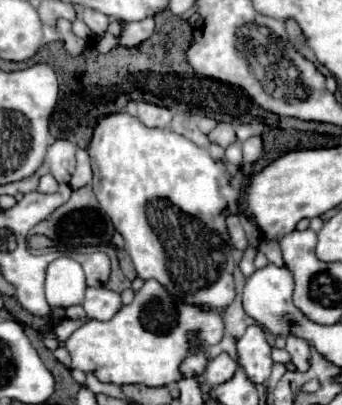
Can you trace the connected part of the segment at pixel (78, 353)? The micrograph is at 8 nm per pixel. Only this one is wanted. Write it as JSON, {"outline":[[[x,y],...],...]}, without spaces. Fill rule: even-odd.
{"outline":[[[145,281],[141,291],[135,295],[131,305],[125,305],[111,321],[97,321],[89,319],[79,329],[75,329],[69,339],[65,341],[67,351],[71,353],[71,367],[81,369],[83,373],[93,373],[101,383],[115,383],[115,385],[135,385],[143,383],[147,387],[161,387],[181,379],[179,365],[189,351],[189,341],[197,337],[203,345],[215,345],[223,339],[223,319],[215,311],[199,309],[199,307],[185,307],[173,301],[167,291],[157,281]]]}

